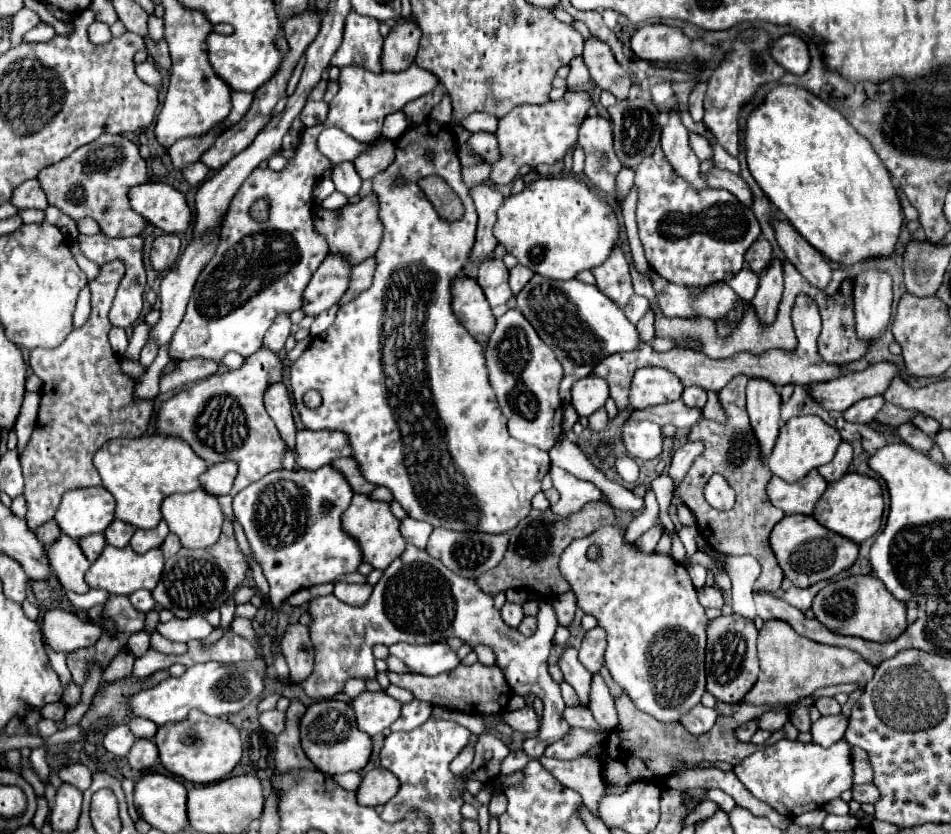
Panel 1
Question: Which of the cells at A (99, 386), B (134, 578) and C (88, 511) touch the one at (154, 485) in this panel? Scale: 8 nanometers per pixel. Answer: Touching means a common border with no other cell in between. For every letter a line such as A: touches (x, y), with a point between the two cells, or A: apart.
A: touches (104, 444)
B: apart
C: touches (113, 497)

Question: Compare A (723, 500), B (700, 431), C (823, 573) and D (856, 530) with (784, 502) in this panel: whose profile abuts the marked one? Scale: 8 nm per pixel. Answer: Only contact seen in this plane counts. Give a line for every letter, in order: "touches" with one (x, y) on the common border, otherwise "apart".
A: apart
B: touches (769, 499)
C: touches (799, 513)
D: touches (819, 498)

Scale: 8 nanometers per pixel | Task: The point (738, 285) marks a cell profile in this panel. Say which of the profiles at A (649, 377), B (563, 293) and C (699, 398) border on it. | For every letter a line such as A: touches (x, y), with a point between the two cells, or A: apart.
A: apart
B: apart
C: apart

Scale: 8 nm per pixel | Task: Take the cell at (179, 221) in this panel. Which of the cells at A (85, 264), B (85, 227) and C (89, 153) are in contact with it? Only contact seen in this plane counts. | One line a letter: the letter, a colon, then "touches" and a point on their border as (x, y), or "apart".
A: apart
B: apart
C: touches (130, 204)

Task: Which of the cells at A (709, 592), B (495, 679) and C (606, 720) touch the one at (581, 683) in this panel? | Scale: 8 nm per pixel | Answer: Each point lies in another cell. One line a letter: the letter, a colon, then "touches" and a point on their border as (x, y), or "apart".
A: apart
B: apart
C: touches (590, 689)

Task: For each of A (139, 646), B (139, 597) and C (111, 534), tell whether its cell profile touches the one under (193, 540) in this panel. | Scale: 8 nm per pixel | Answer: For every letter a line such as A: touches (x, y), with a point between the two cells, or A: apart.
A: apart
B: apart
C: apart

